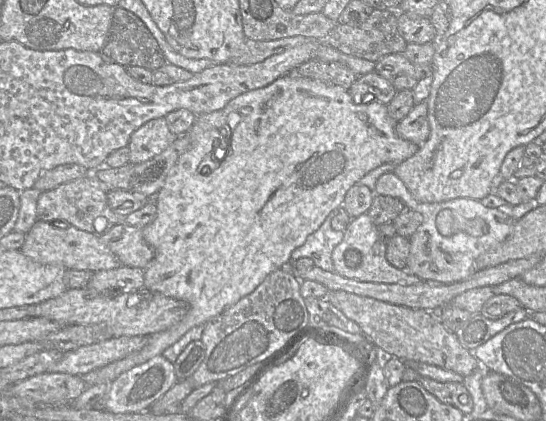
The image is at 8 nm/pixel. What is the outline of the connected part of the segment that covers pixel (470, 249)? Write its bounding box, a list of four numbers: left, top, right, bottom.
[375,172,516,283]

